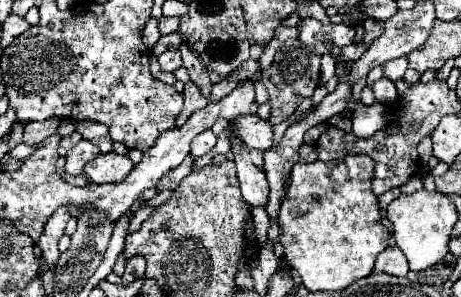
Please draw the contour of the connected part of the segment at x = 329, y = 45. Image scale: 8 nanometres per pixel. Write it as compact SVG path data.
M300 18L298 24L298 40L312 46L314 54L332 52L332 48L340 48L352 44L354 26L348 24L322 24L314 18Z

